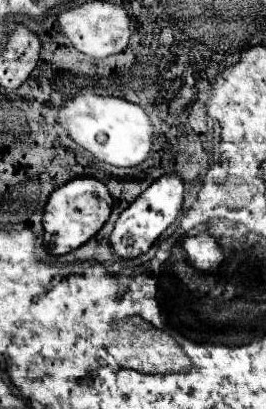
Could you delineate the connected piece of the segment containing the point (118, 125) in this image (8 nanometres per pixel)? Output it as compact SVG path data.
M79 93L59 105L57 123L81 149L115 167L137 167L147 159L151 149L153 125L147 113L139 105L119 97Z

